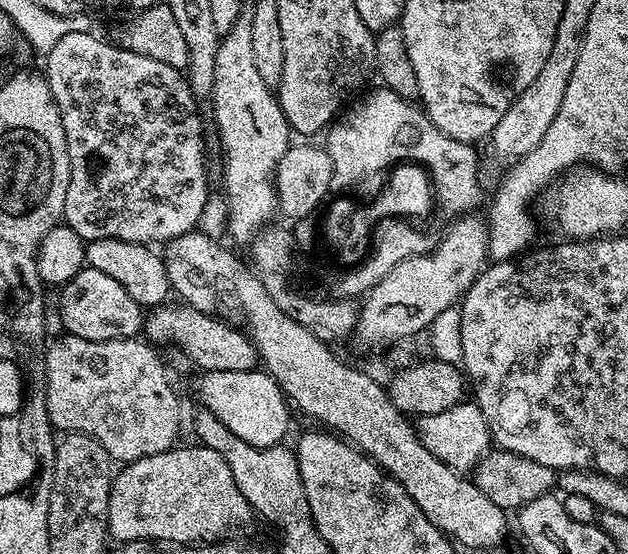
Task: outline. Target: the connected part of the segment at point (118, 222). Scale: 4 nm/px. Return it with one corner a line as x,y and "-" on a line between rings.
78,31
59,39
55,47
44,58
43,72
51,87
53,102
59,107
59,115
63,123
63,131
67,139
67,159
69,160
69,182
67,183
67,199
65,200
64,224
75,231
84,241
95,239
127,239
127,243
139,243
152,246
153,241
168,243
179,235
194,232
198,228
197,220
205,213
205,204
209,201
209,177
205,174
206,134
201,133
201,113
197,110
198,98
189,90
186,74
175,67
167,67
167,63
159,63
159,59
147,59
147,55
139,55
135,51
127,51
112,40
100,41
86,31

